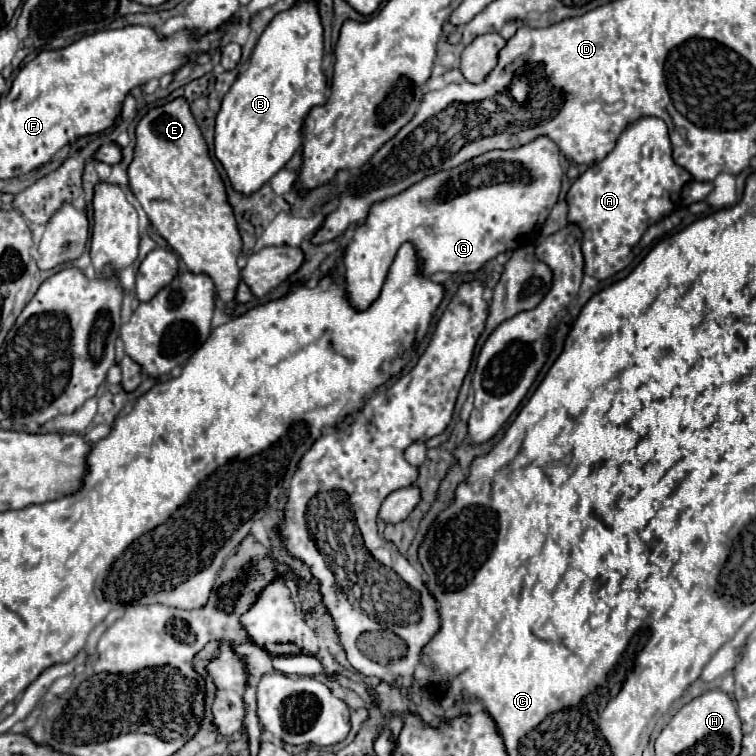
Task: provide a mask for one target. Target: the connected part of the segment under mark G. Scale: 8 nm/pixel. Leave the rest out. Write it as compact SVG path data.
M541 135L521 147L495 149L473 157L449 171L433 173L423 181L411 185L403 193L375 203L367 215L367 221L355 229L353 241L345 249L345 279L351 305L355 305L357 309L367 309L367 305L371 305L375 297L379 297L387 269L399 245L405 241L411 241L415 245L419 259L423 261L423 273L427 275L439 271L473 273L479 271L497 253L519 249L521 241L523 245L533 243L541 233L547 213L557 203L561 177L563 169L559 163L559 149L549 137Z

